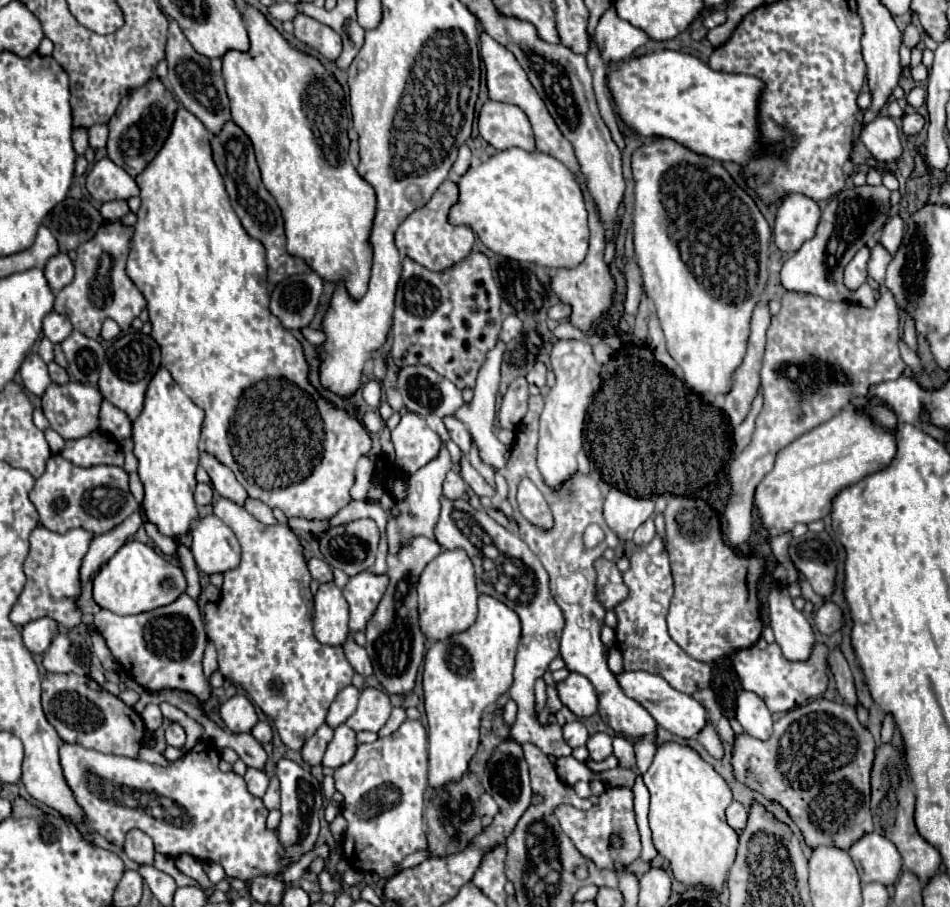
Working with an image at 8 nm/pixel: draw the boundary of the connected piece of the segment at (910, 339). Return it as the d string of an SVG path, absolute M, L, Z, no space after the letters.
M906 319L904 323L904 343L912 349L912 351L918 351L918 341L916 341L916 331L914 331L914 323L912 319Z

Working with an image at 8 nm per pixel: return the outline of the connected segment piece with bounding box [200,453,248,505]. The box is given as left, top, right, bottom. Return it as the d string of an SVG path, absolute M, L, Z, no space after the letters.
M202 453L200 455L200 465L206 469L206 473L210 475L212 487L214 491L218 491L222 497L234 501L236 505L244 505L244 501L248 499L248 493L244 491L244 487L236 481L234 473L222 465L220 461L216 461L212 455Z

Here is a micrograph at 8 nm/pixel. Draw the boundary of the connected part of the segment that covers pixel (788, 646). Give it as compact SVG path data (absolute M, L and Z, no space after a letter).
M774 587L768 593L770 627L776 635L776 643L790 661L808 659L814 645L814 631L802 611L794 609L792 597L786 587Z

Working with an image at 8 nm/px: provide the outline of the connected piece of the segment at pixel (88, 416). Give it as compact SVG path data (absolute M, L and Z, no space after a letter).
M70 381L66 385L52 383L42 395L42 411L54 431L58 431L64 439L76 439L76 437L84 437L84 433L90 433L92 429L98 429L96 413L100 409L100 401L102 401L100 391L90 385L78 381Z

